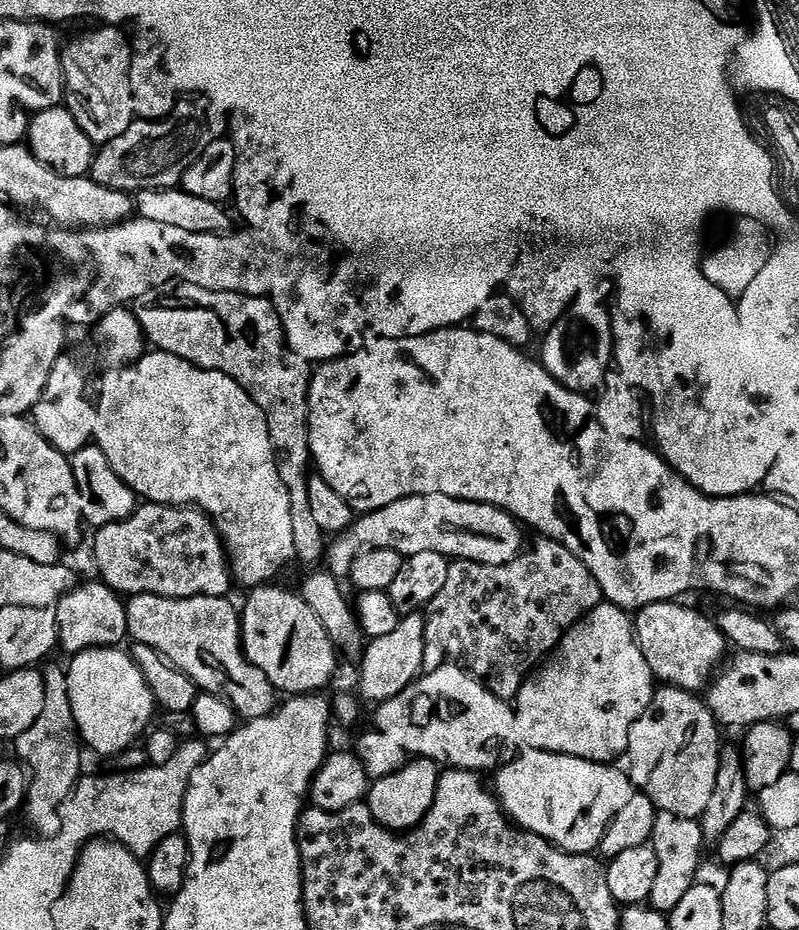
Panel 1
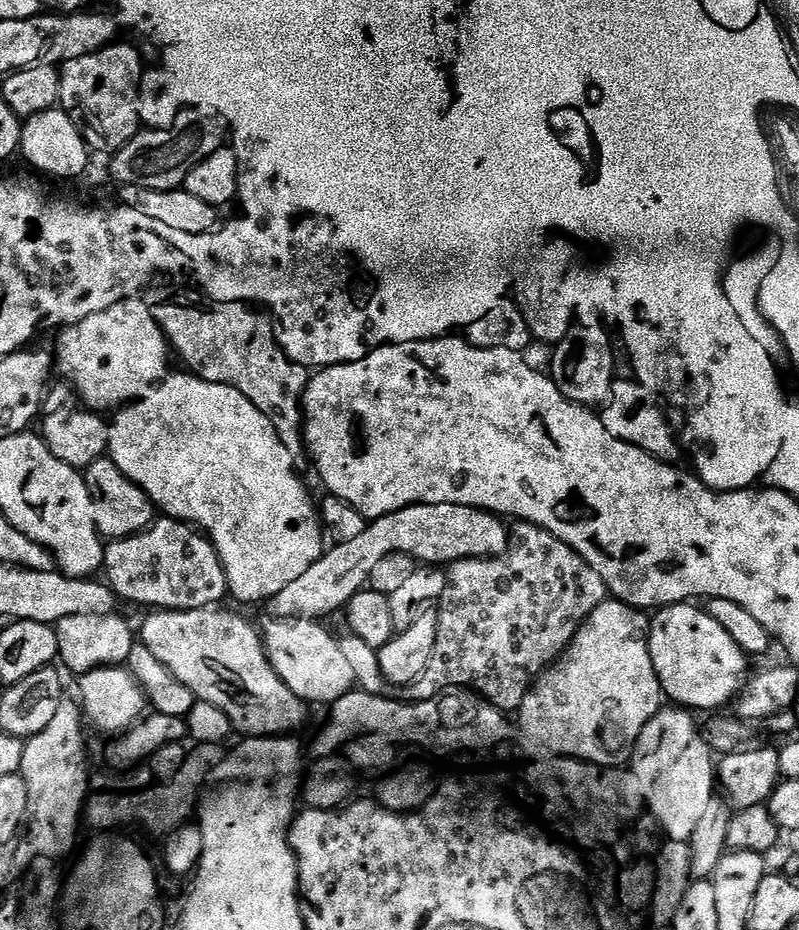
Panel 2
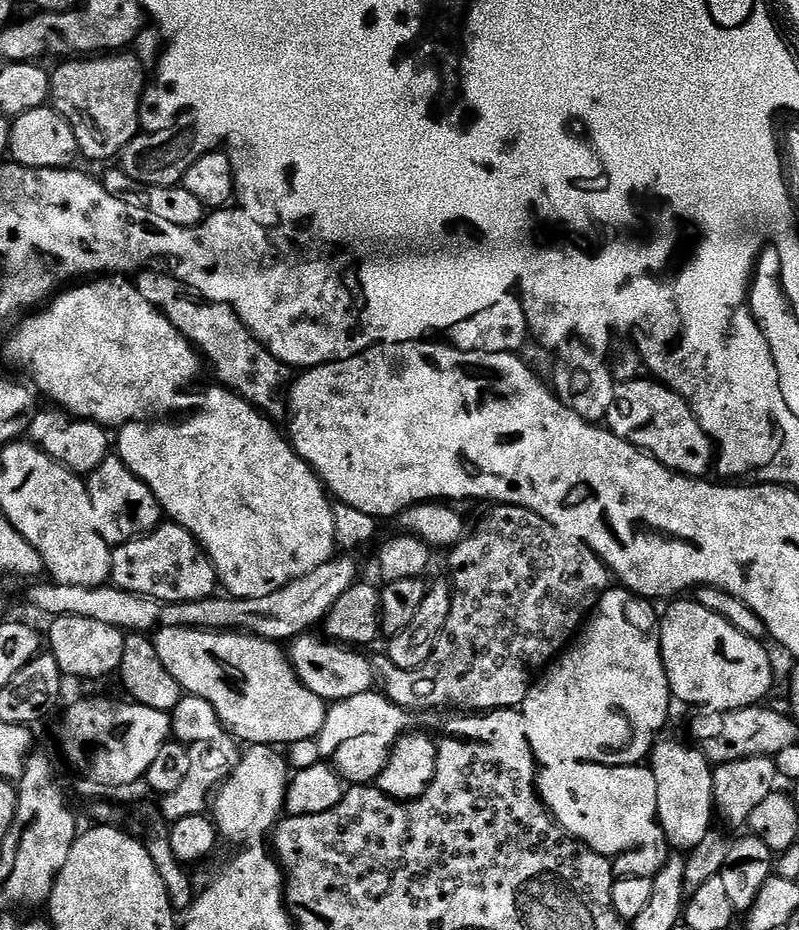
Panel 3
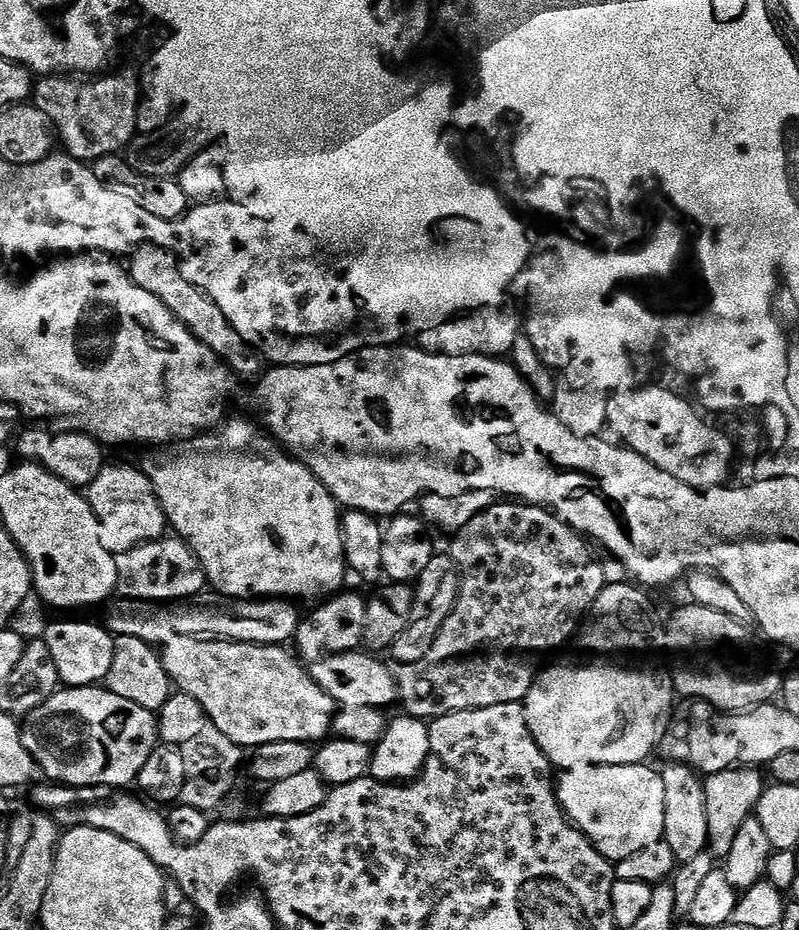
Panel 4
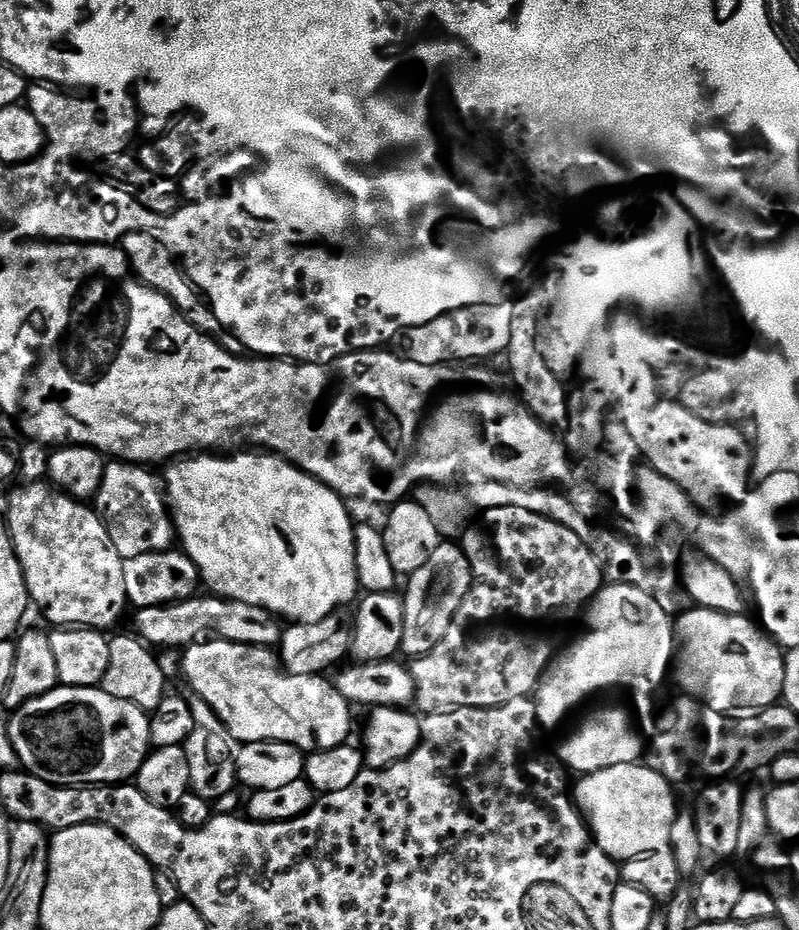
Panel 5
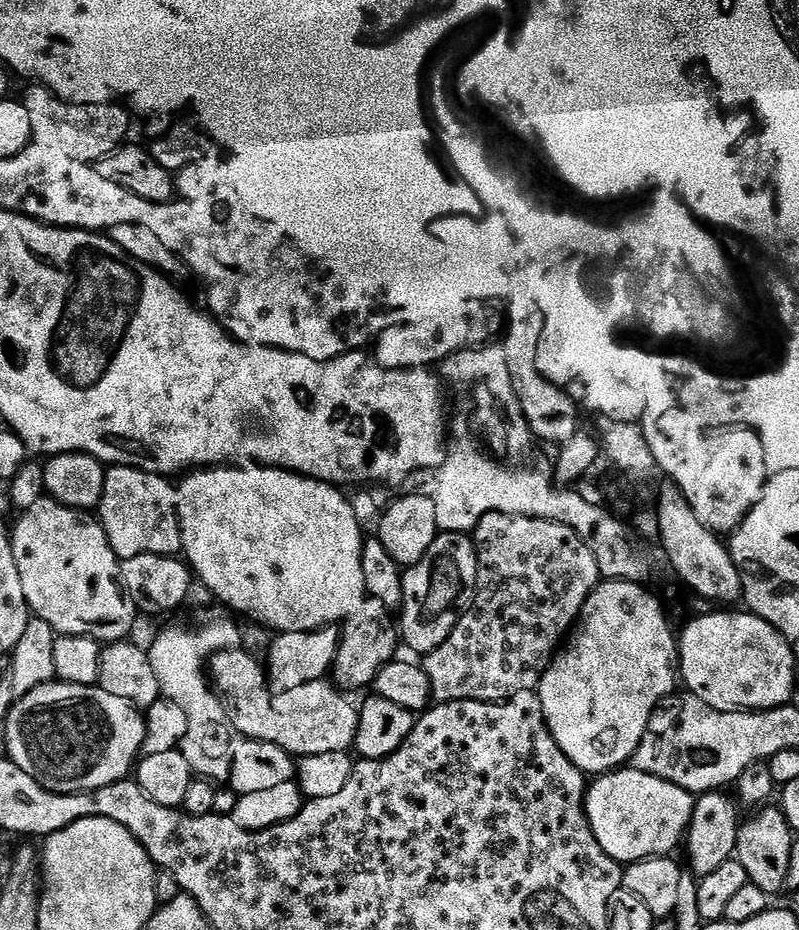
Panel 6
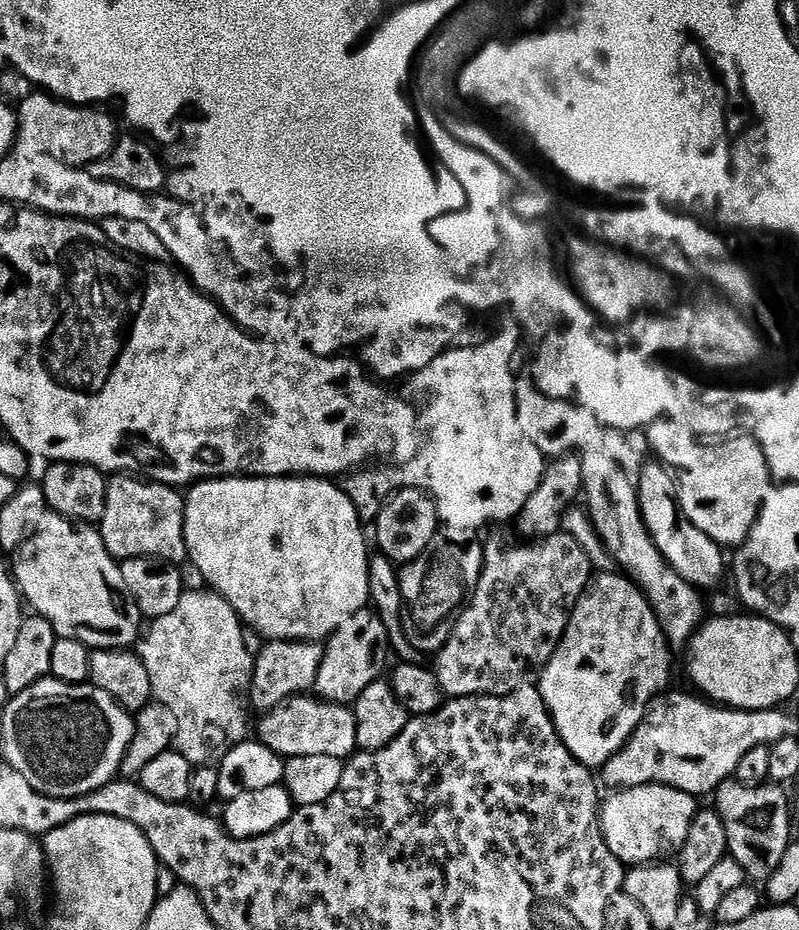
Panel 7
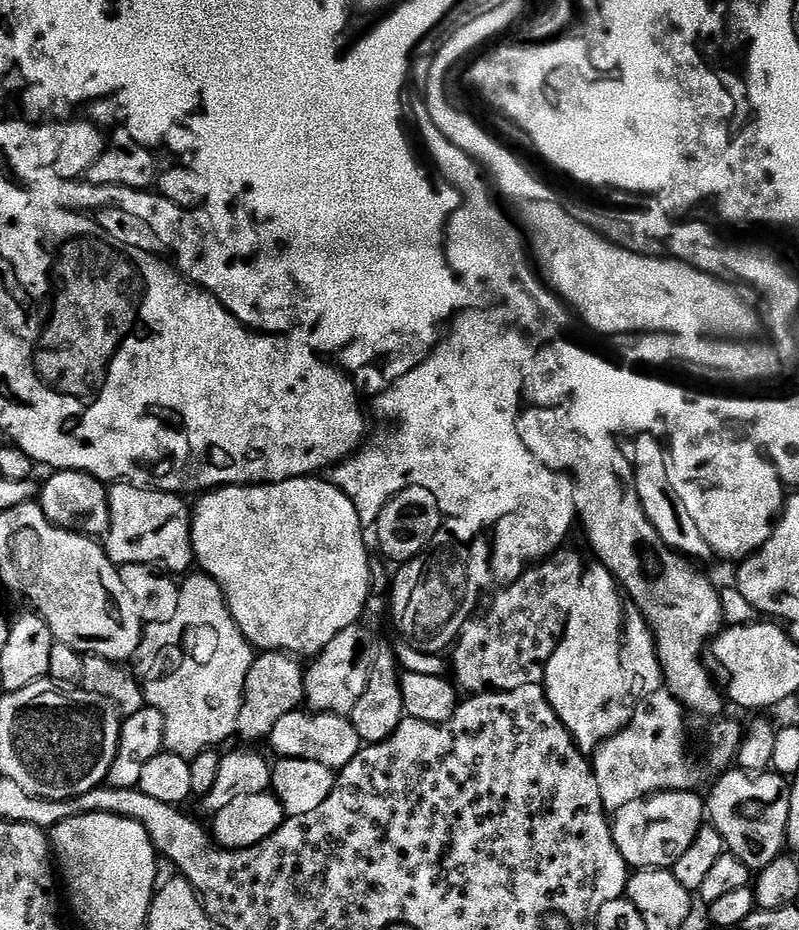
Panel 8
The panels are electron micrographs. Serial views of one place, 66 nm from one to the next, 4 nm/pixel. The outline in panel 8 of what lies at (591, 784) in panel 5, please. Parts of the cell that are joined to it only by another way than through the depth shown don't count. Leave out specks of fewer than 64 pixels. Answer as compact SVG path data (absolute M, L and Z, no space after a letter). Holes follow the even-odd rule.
M696 790L691 792L657 792L655 796L630 802L614 813L614 819L611 821L612 837L629 869L671 869L672 865L678 862L678 858L682 858L682 854L686 854L686 850L690 850L690 842L694 842L698 830L705 827L706 824L706 800L703 795L700 797L700 794Z

